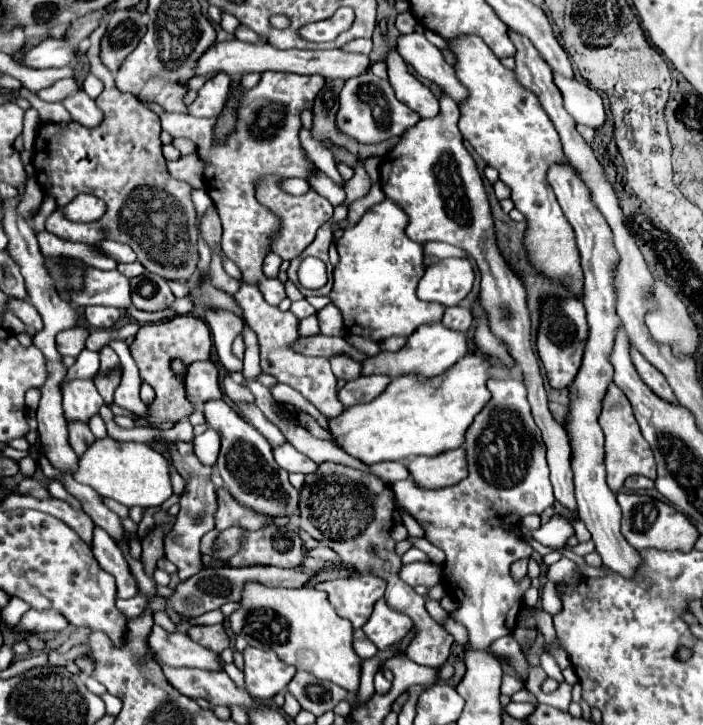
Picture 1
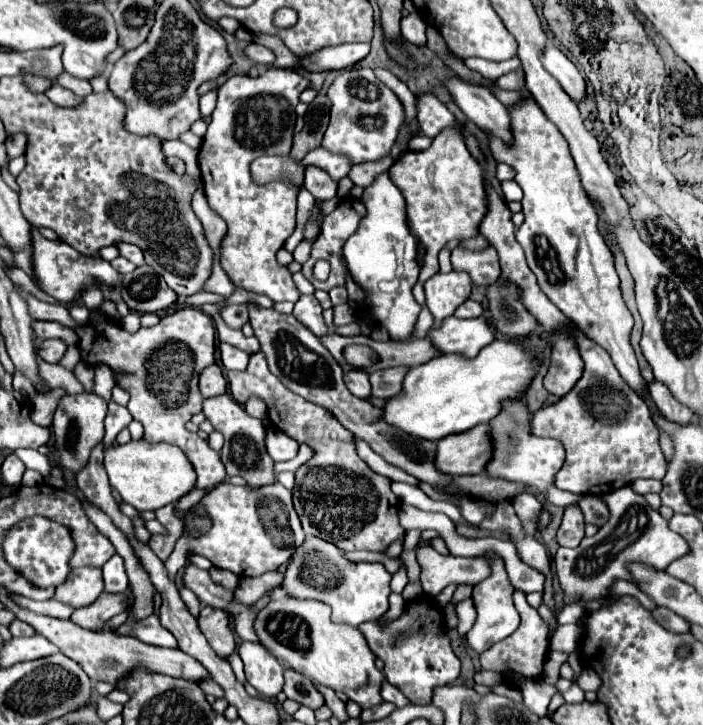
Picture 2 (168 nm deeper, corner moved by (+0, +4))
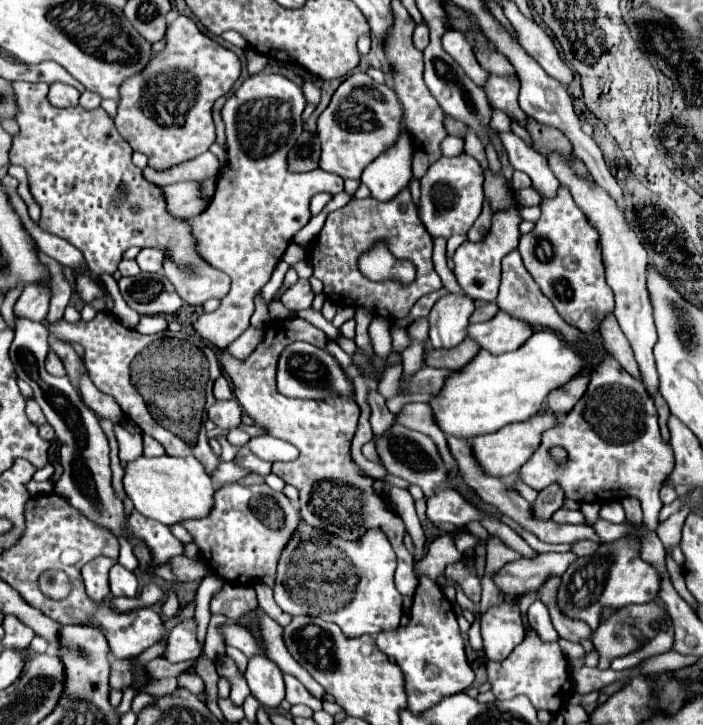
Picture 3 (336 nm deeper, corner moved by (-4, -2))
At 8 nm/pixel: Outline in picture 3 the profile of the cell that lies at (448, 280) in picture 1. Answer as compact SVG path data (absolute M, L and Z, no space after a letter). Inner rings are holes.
M447 294L443 296L429 314L429 342L433 348L459 346L467 338L469 318L475 304L467 296Z

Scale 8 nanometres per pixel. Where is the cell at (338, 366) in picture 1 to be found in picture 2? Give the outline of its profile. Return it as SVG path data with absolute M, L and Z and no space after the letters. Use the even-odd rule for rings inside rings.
M357 368L349 370L349 372L345 372L343 380L345 380L347 388L351 390L351 394L355 394L357 398L367 398L369 396L371 386L369 386L369 376L367 376L365 370L357 370Z

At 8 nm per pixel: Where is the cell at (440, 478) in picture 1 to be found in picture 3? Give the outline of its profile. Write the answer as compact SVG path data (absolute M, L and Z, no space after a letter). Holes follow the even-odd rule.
M543 414L543 416L533 416L525 422L517 422L517 424L507 424L503 430L497 430L497 432L491 432L491 434L481 434L481 436L475 436L471 442L473 442L473 454L475 458L479 460L479 464L483 466L483 470L491 476L511 476L515 474L523 462L527 462L527 458L531 458L531 454L539 448L539 442L541 442L541 434L553 426L561 424L561 416L557 414Z

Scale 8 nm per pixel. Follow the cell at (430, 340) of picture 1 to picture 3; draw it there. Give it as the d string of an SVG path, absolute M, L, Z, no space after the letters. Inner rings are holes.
M503 310L483 324L469 326L469 338L477 340L481 348L489 350L491 354L519 350L519 346L523 346L523 342L527 342L533 332L535 330L529 322L523 322L521 318L515 318Z

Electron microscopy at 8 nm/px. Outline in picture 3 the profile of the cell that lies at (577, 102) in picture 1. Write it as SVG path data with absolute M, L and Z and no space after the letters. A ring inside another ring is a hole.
M501 2L501 8L503 8L507 20L511 22L523 50L531 58L535 58L549 76L553 76L555 80L559 80L561 84L567 86L573 80L573 72L559 58L559 52L557 52L553 40L547 36L547 32L533 18L527 18L525 14L521 14L513 2Z

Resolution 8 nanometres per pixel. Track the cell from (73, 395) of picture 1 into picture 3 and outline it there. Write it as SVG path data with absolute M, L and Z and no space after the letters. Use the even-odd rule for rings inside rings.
M15 320L15 340L11 344L11 360L17 368L17 374L21 380L25 380L33 388L35 402L41 406L43 414L47 416L47 422L53 426L57 440L61 442L59 450L59 462L63 466L63 474L55 484L55 492L61 498L67 498L75 510L79 510L85 518L95 522L97 526L103 526L115 536L127 538L123 534L123 526L127 526L125 508L123 502L115 496L113 484L111 484L111 468L109 468L109 444L105 438L105 432L99 426L99 418L93 410L89 410L79 390L75 390L69 382L69 378L57 378L51 376L43 362L49 354L49 330L33 320Z

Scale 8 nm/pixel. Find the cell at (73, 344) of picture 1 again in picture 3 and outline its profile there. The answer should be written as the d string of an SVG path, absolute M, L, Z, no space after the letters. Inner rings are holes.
M49 352L47 360L45 360L45 370L53 376L65 376L65 368L63 368L63 362L61 358L55 354L55 352Z

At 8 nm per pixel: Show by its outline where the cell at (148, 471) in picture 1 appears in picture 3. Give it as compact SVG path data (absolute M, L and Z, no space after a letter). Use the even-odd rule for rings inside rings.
M141 456L125 466L123 486L127 496L133 500L135 508L145 518L157 520L167 526L185 522L187 518L207 518L207 514L211 514L215 486L209 474L203 470L203 464L193 456L187 458Z

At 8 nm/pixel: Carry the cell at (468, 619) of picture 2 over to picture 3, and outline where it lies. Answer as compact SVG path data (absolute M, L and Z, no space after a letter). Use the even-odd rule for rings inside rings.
M479 616L475 618L473 626L469 628L469 644L477 650L477 652L483 652L483 638L479 634Z

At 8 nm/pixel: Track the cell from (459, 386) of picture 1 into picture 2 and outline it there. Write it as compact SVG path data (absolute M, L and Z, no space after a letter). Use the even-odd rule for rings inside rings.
M501 338L483 348L475 358L457 354L435 356L421 366L409 368L401 392L381 408L381 420L431 442L437 442L447 434L467 432L497 416L501 400L521 398L529 388L535 366L533 354L521 342Z

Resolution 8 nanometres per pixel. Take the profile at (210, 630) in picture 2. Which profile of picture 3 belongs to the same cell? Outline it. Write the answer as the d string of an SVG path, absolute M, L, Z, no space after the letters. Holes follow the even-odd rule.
M229 582L223 584L219 592L213 594L211 612L219 612L237 622L245 612L257 608L257 594L253 586L233 586Z

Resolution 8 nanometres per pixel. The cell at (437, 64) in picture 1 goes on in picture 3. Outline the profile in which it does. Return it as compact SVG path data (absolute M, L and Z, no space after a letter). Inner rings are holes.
M513 132L507 134L499 134L507 154L509 154L509 162L515 170L525 172L531 182L533 188L537 190L537 194L541 198L553 198L559 190L559 182L557 178L551 174L551 168L547 164L547 158L543 154L539 154L537 150L533 150L531 146L527 146L519 136L515 136Z

